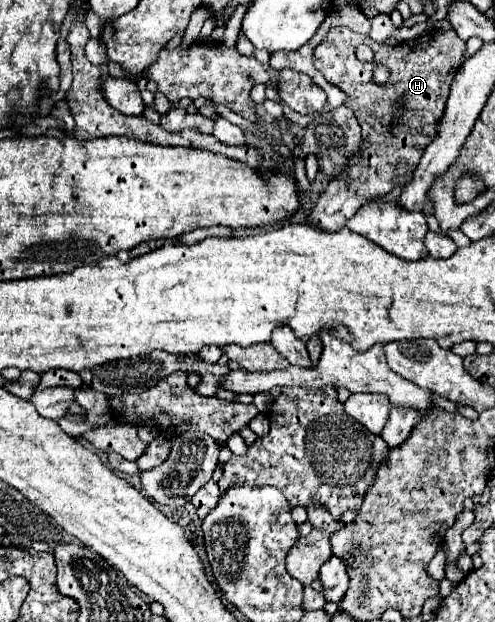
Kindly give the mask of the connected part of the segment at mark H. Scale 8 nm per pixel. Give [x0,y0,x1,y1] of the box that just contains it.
[308,28,466,230]

